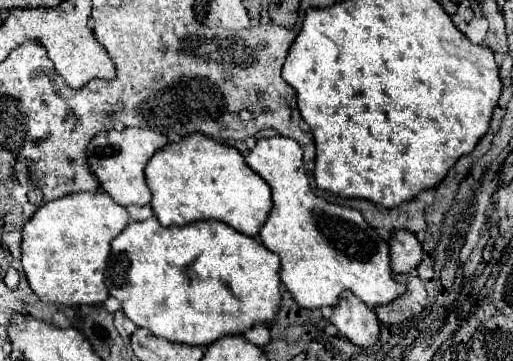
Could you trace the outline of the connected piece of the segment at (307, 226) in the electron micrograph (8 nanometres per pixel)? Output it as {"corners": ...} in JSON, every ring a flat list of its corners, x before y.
{"corners":[[260,137,256,147,246,155,246,163,254,169,272,189,272,211,268,221,260,229,260,241,266,249,280,257,280,279,286,289,292,293,292,299,306,309,320,309,320,307,334,307,338,295,348,289,358,299,362,299,368,307,376,307,382,303,394,301,398,295,404,293,404,285,392,279,390,259,388,259,388,243,380,237,376,229,372,229,360,211,352,207,344,207,338,203,330,203,316,193,310,191,310,183,306,179,304,163,302,163,302,149,290,137]]}

